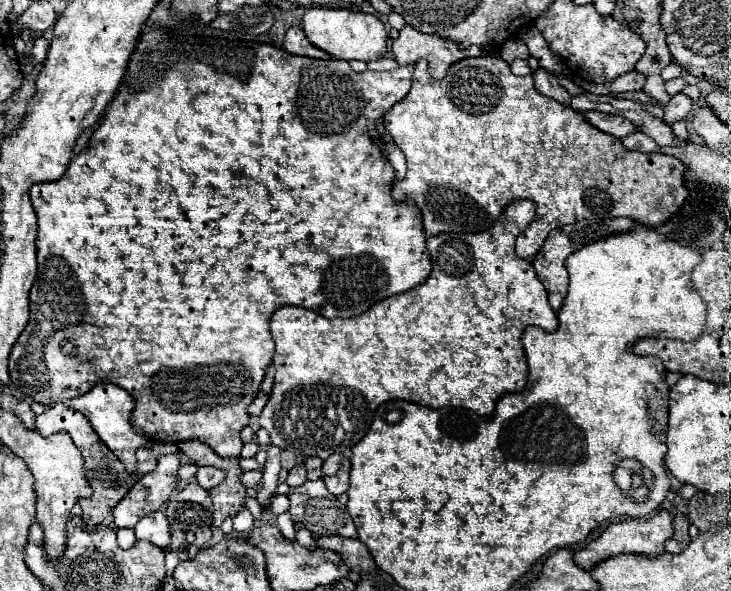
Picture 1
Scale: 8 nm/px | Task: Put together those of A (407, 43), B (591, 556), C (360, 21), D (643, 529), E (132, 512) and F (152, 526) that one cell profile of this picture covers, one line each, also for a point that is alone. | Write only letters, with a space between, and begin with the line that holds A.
A
B D
C
E
F

